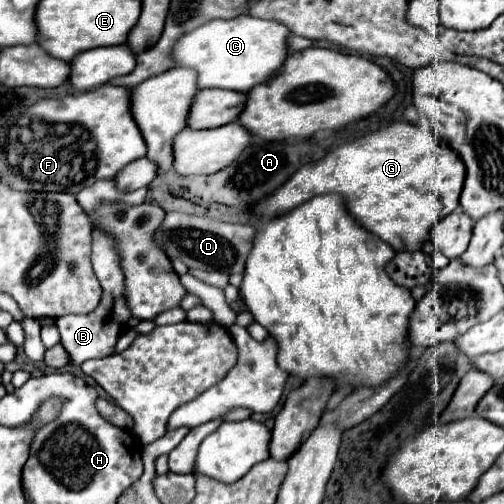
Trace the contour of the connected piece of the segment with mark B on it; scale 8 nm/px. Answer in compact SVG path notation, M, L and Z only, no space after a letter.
M93 228L93 270L103 288L103 300L99 308L87 316L63 316L57 318L57 328L61 334L61 344L69 354L69 364L79 366L91 358L105 358L113 352L117 338L125 330L125 322L131 318L129 308L123 298L123 272L119 266L119 256L115 250L115 242Z

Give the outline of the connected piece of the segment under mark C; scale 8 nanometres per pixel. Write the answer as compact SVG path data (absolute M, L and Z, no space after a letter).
M245 14L231 20L211 20L181 36L173 46L173 58L177 66L195 68L199 72L199 88L249 92L249 88L261 84L261 80L267 80L285 64L285 56L289 56L289 36L289 28L277 20L261 20Z

